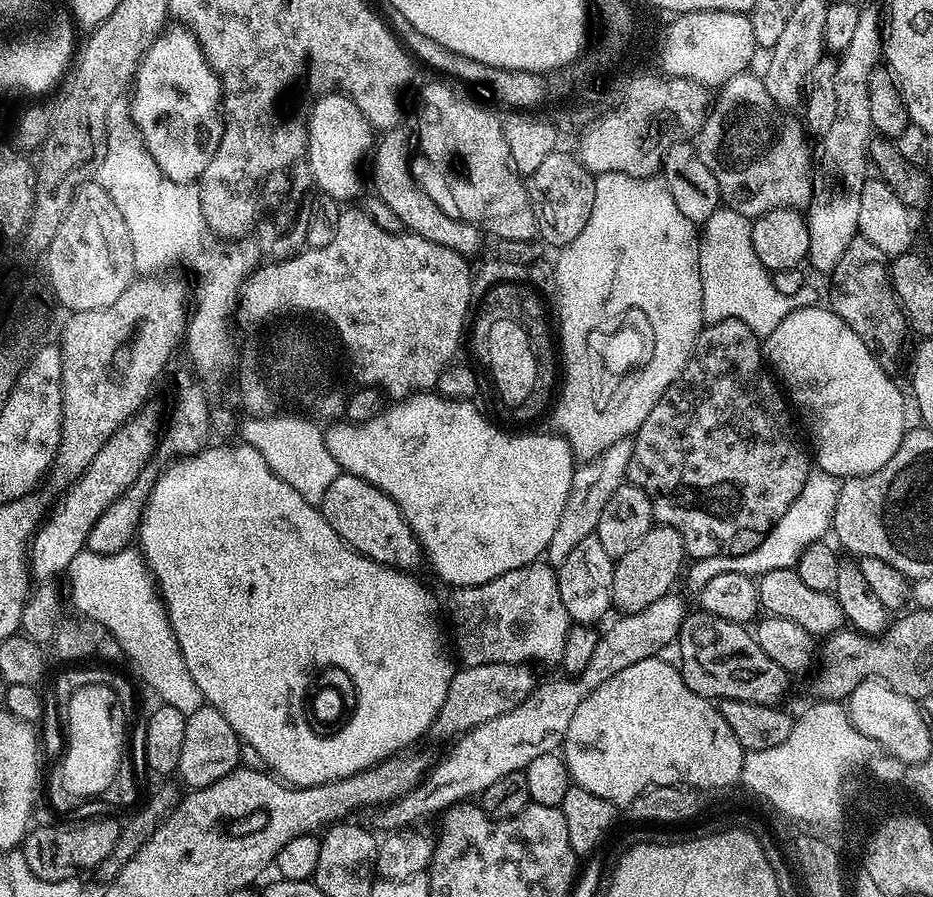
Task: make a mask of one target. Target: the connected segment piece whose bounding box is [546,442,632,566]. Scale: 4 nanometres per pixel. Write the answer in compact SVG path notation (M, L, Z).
M621 442L610 446L592 460L583 461L573 471L570 494L566 498L566 506L562 506L562 518L558 518L554 538L550 538L548 543L547 563L559 566L566 558L566 554L570 554L570 550L574 550L578 542L582 542L582 538L595 533L598 518L602 518L602 506L606 506L606 502L610 502L610 494L614 494L614 490L618 490L618 486L625 483L631 453L631 443Z

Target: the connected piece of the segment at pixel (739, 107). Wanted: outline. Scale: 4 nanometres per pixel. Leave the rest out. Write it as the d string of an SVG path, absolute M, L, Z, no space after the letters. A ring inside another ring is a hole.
M751 71L739 72L719 89L720 97L715 97L710 111L704 118L704 125L694 140L697 154L710 166L714 182L718 182L723 207L738 210L738 214L755 218L770 210L779 208L807 209L812 197L812 173L814 171L814 150L808 145L809 133L799 115L791 116L783 112L781 105L772 98L763 79L752 76Z

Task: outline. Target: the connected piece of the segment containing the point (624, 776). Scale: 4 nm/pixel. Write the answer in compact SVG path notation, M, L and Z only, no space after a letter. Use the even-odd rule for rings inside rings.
M664 658L634 662L634 666L618 670L614 678L602 682L602 686L598 686L580 703L578 710L574 710L574 718L570 718L562 745L572 784L617 806L632 803L651 785L687 785L707 790L739 785L744 754L744 747L738 738L734 738L734 730L726 726L726 718L722 718L719 707L705 696L694 694L694 690L686 686L679 667L675 663L667 664Z

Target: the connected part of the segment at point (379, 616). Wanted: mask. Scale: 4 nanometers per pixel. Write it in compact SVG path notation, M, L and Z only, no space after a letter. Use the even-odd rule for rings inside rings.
M224 442L216 446L220 448L209 446L197 456L177 459L165 467L144 506L138 548L143 552L148 569L158 585L159 595L168 610L172 629L182 650L182 658L186 658L186 670L190 670L194 682L198 682L201 697L211 707L217 708L222 718L226 718L226 722L230 722L243 743L258 750L265 765L283 783L297 788L309 788L331 780L341 780L350 774L373 768L389 756L408 750L403 748L410 747L424 731L427 733L442 710L442 702L446 702L446 690L450 690L454 665L453 657L444 653L444 640L440 637L440 624L436 621L436 600L412 574L374 562L369 556L363 556L355 548L345 544L344 539L332 529L330 522L326 522L319 507L306 502L306 498L302 498L298 490L293 490L287 482L282 482L282 478L275 476L266 466L266 458L262 458L258 450L243 442L237 445L237 448L231 448L231 443ZM320 668L339 670L347 676L356 676L356 681L352 684L360 684L360 689L354 693L354 707L344 732L340 732L336 740L316 740L316 736L312 736L312 732L304 728L304 716L300 716L300 692L310 692L308 676L314 670L321 670Z

